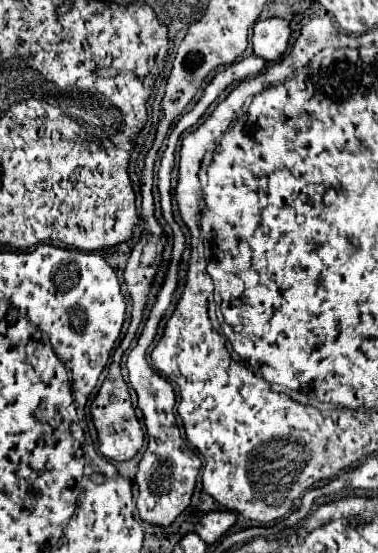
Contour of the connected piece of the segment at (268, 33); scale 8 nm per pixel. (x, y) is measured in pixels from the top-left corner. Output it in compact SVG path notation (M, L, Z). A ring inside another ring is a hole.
M266 18L258 20L252 34L254 54L262 56L268 62L276 62L288 48L290 24L284 18Z

